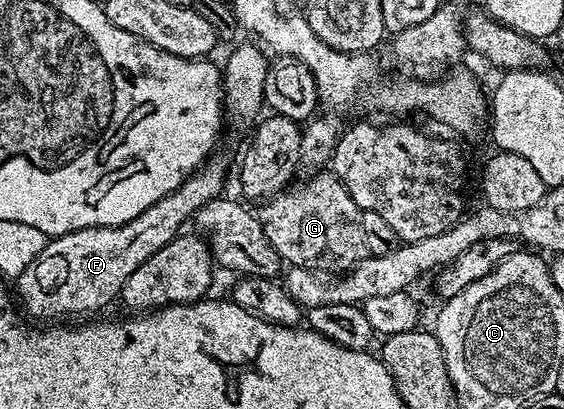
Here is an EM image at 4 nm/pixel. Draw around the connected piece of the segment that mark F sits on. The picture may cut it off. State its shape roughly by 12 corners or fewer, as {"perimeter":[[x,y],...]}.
{"perimeter":[[212,154],[116,227],[48,242],[17,280],[35,321],[87,315],[224,194]]}

